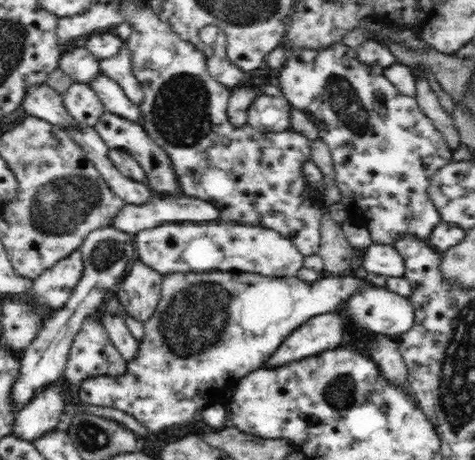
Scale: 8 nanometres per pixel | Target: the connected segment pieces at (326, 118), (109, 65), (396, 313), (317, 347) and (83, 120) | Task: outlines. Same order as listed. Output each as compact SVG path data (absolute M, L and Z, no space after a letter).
M335 43L324 49L292 49L288 52L287 62L278 70L277 74L278 87L280 94L294 107L296 110L303 111L311 119L311 122L318 128L319 138L328 145L330 156L333 160L334 180L337 182L337 188L342 193L342 203L344 206L368 206L368 208L348 208L350 216L354 216L356 222L354 224L359 227L366 226L370 230L371 239L380 244L392 245L392 242L398 241L400 237L406 236L408 233L421 238L428 239L440 220L438 208L430 199L430 178L442 166L446 166L452 161L452 148L432 123L430 118L424 115L423 110L414 100L414 97L404 96L400 91L392 85L383 74L374 72L370 67L360 63L357 58L357 50Z
M127 42L124 44L124 48L118 52L118 56L112 56L108 60L99 60L101 72L118 83L122 87L124 95L139 106L143 101L144 91L142 90L142 85L138 83L138 79L134 77L130 65L131 55Z
M372 284L349 296L346 314L372 334L378 332L394 339L405 335L416 321L409 299Z
M319 314L309 318L308 322L299 326L265 362L266 368L276 368L287 362L308 358L326 350L342 346L344 342L343 318L338 314Z
M72 83L63 94L66 110L80 126L96 128L106 112L96 91L86 84Z

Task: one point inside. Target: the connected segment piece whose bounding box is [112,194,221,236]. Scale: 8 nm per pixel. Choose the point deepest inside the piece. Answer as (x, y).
(131, 219)

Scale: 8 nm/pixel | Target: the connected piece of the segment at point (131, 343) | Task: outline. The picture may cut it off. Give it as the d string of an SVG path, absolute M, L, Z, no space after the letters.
M105 306L100 308L98 317L101 323L105 326L114 346L120 351L125 362L135 359L137 357L138 342L132 337L130 330L126 327L125 320L118 316L103 313L104 308Z

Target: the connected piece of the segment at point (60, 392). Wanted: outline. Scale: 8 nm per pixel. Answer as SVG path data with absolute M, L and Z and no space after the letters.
M56 383L42 386L42 391L32 398L28 406L22 407L13 422L13 434L22 440L36 440L42 434L56 429L56 416L63 412L63 408L70 402L68 390Z

